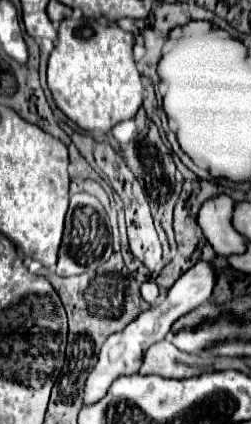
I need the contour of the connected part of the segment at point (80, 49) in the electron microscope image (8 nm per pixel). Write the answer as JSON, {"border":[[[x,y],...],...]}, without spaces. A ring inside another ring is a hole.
{"border":[[[66,18],[58,28],[58,42],[48,60],[48,88],[56,106],[82,130],[110,132],[118,122],[134,118],[142,106],[142,80],[132,58],[134,34],[124,32],[120,26],[104,26],[98,20]]]}

